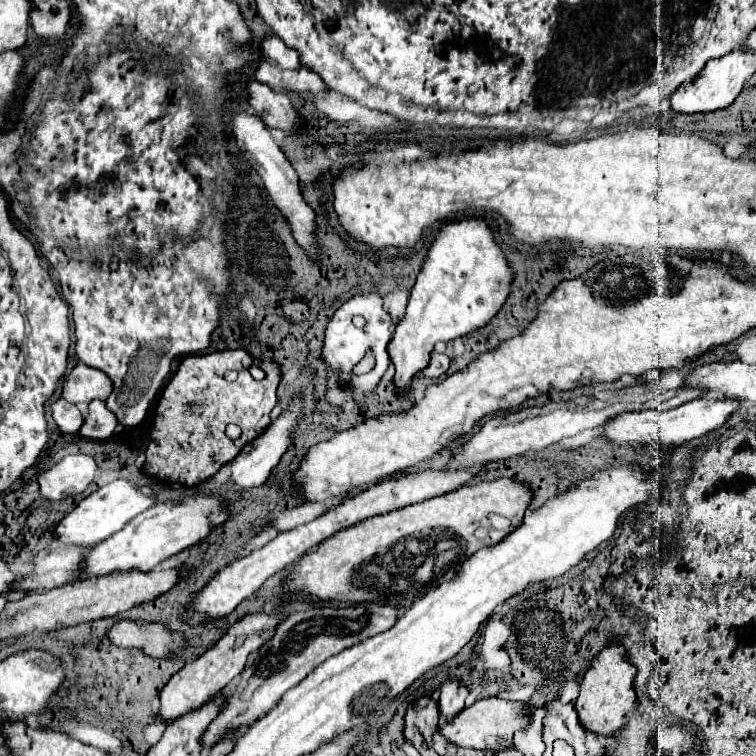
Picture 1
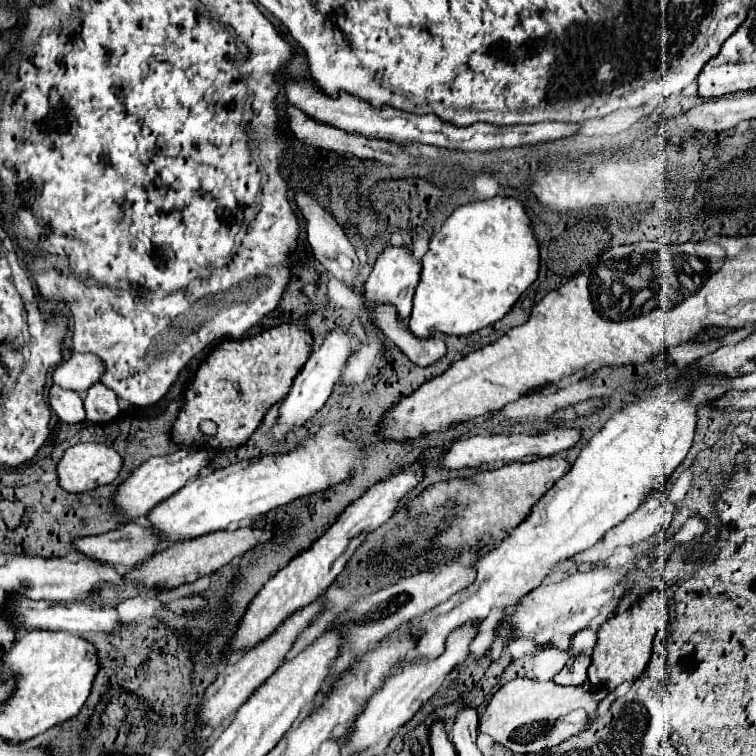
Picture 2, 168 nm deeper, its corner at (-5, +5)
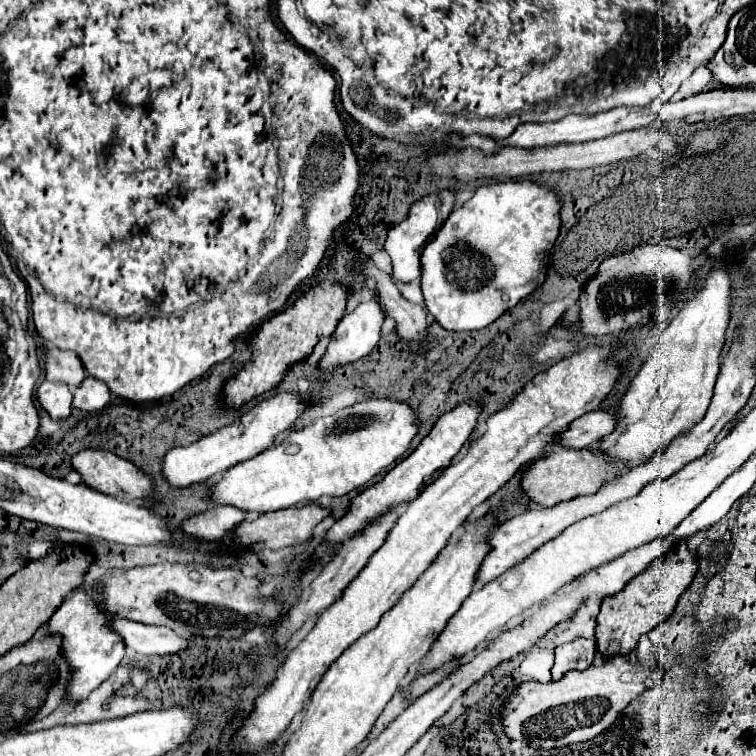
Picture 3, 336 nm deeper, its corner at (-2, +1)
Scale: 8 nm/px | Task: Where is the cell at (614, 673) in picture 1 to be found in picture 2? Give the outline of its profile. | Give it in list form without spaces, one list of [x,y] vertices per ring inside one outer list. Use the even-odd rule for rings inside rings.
[[[649,591],[637,599],[637,603],[623,611],[609,617],[597,631],[597,643],[593,647],[591,659],[587,655],[569,657],[565,667],[589,667],[589,681],[597,689],[599,685],[609,685],[613,691],[623,681],[633,681],[639,673],[645,671],[649,657],[651,657],[651,643],[657,631],[657,621],[667,621],[667,597],[659,591]]]

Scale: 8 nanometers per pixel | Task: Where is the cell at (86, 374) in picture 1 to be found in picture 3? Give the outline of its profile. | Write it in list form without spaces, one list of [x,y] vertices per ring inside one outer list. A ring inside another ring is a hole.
[[[54,347],[46,353],[46,379],[78,387],[86,379],[86,369],[76,353]]]

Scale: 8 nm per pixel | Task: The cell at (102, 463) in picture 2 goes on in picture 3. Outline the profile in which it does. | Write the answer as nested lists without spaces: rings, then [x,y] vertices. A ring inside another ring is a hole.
[[[84,449],[72,457],[72,469],[80,473],[82,483],[98,489],[100,493],[106,493],[108,497],[120,499],[120,501],[140,501],[150,493],[150,477],[136,469],[128,459],[118,457],[112,451],[102,449]]]

